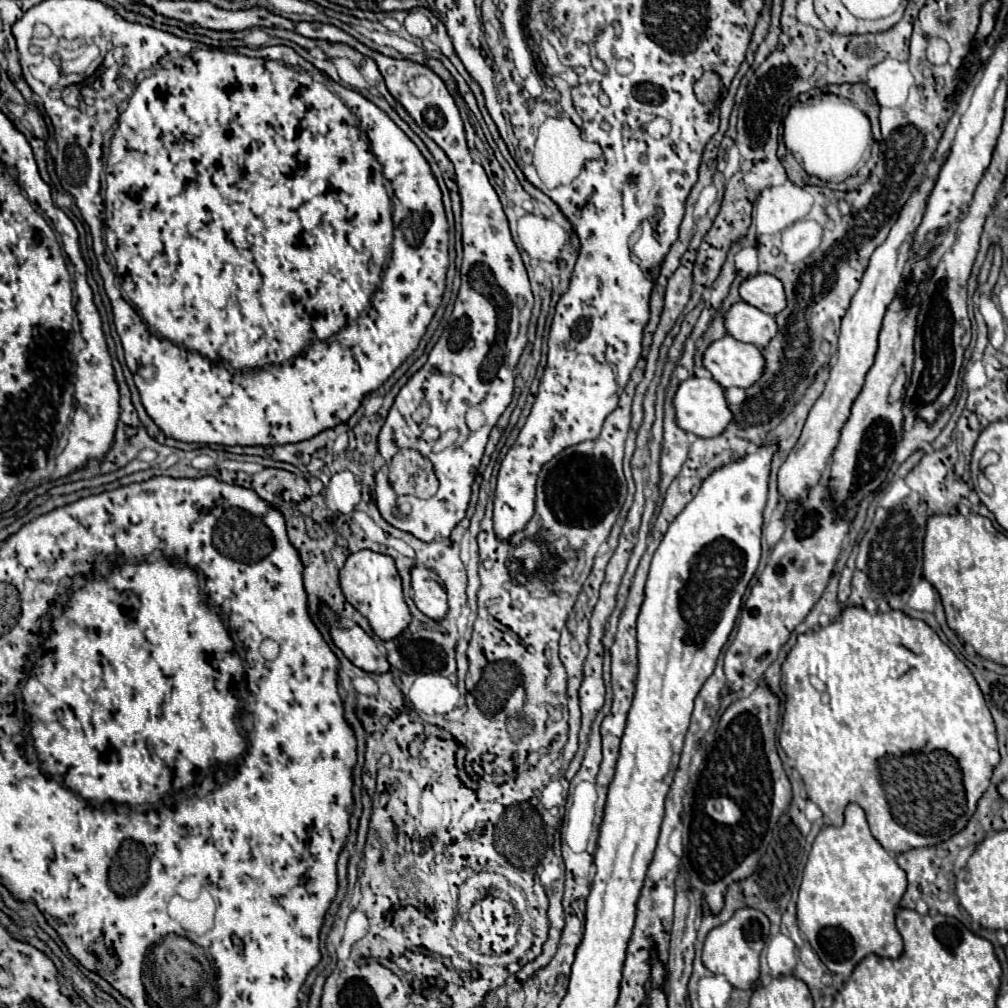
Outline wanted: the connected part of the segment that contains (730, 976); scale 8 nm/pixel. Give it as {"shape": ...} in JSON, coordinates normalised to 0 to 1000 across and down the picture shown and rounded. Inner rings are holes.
{"shape":[[[733,901],[719,917],[707,921],[697,937],[697,956],[707,966],[715,966],[725,978],[741,982],[753,970],[753,946],[763,929],[763,911],[747,901]]]}

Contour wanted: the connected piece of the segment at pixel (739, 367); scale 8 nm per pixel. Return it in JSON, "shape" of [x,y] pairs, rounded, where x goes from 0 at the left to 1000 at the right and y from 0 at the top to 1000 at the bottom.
{"shape":[[[717,333],[699,347],[697,363],[717,385],[743,385],[755,373],[759,357],[751,343]]]}

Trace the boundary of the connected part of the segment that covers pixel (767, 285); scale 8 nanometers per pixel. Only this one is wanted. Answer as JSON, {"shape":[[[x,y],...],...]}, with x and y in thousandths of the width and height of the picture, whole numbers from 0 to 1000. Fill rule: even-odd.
{"shape":[[[751,272],[739,276],[733,284],[733,294],[761,312],[771,312],[779,306],[779,290],[777,282],[765,272]]]}

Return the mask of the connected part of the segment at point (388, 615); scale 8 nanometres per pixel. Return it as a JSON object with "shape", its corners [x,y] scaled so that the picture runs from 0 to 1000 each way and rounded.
{"shape":[[[358,546],[352,548],[344,554],[342,562],[338,563],[338,585],[344,593],[344,597],[356,605],[368,619],[368,625],[378,633],[378,635],[390,635],[394,633],[408,617],[406,603],[400,595],[400,585],[398,585],[398,573],[394,569],[392,558],[388,552],[380,552],[368,546]]]}

